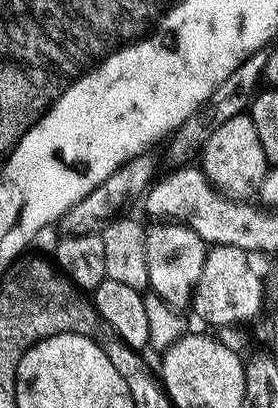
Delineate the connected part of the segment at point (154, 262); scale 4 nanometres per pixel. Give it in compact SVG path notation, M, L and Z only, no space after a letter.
M157 220L154 226L145 226L145 252L147 254L147 276L149 290L167 300L174 308L188 307L192 291L197 285L207 243L184 222L178 220Z

